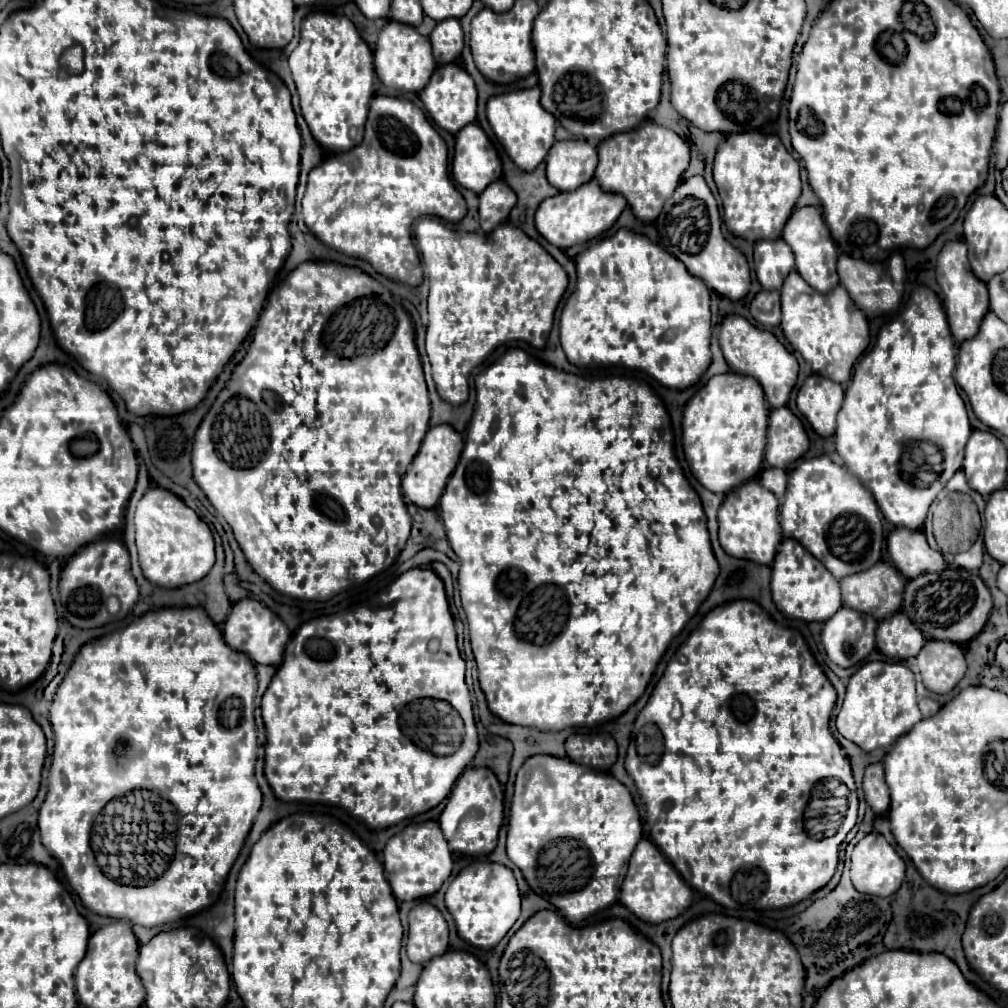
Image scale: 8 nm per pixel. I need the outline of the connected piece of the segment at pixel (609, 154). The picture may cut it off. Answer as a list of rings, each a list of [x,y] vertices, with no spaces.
[[[644,122],[630,132],[614,134],[598,144],[596,180],[604,192],[622,194],[638,220],[654,222],[664,208],[664,202],[680,184],[688,162],[690,148],[676,132],[658,126],[656,122]]]

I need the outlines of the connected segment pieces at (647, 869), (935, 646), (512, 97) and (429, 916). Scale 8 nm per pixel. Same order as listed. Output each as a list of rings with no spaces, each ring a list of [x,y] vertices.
[[[648,838],[640,840],[632,858],[628,874],[620,888],[620,902],[628,906],[640,920],[650,924],[660,924],[682,914],[692,902],[692,888],[680,878],[676,868],[660,854],[656,844]]]
[[[928,640],[916,660],[924,686],[936,694],[948,694],[966,672],[964,652],[954,642]]]
[[[528,88],[528,90],[514,90],[506,94],[492,96],[486,106],[488,122],[506,148],[508,156],[520,166],[522,170],[534,170],[548,154],[548,150],[554,144],[554,130],[556,130],[556,118],[548,114],[540,106],[540,88]]]
[[[428,902],[414,906],[408,914],[408,924],[410,924],[410,930],[408,930],[406,952],[412,962],[424,964],[428,960],[432,960],[434,956],[440,956],[446,952],[446,948],[448,948],[448,924],[438,908],[434,908]]]

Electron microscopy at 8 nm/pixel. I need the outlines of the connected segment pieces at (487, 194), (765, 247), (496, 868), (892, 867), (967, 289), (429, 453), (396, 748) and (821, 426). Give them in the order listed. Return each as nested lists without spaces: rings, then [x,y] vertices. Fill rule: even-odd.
[[[504,180],[492,182],[478,198],[480,198],[480,228],[486,234],[490,234],[498,224],[502,224],[508,218],[512,206],[516,204],[516,194]]]
[[[782,238],[760,240],[754,246],[754,268],[764,290],[780,290],[784,278],[794,270],[794,254]]]
[[[478,862],[466,866],[446,890],[446,908],[452,914],[458,936],[472,946],[494,948],[520,916],[520,892],[510,868],[496,862]]]
[[[870,832],[864,836],[852,850],[852,884],[856,890],[862,894],[872,894],[872,896],[890,896],[894,894],[902,880],[904,880],[904,860],[898,856],[898,852],[886,842],[886,838],[878,832]]]
[[[948,242],[940,250],[938,266],[936,266],[936,280],[944,292],[944,308],[946,308],[952,336],[958,342],[972,338],[978,332],[984,314],[988,312],[988,290],[986,290],[986,284],[980,282],[972,274],[970,262],[968,262],[968,250],[964,242]]]
[[[448,424],[432,426],[426,432],[426,438],[424,438],[416,458],[412,460],[408,472],[402,478],[402,492],[404,492],[404,496],[410,502],[414,502],[416,506],[420,506],[420,508],[436,508],[450,474],[454,472],[454,468],[458,464],[462,446],[464,446],[462,436],[452,426],[448,426]]]
[[[430,568],[404,572],[386,588],[376,606],[358,608],[358,604],[348,604],[350,592],[352,588],[328,596],[328,616],[300,626],[286,646],[282,666],[262,696],[266,728],[264,774],[274,794],[284,802],[330,802],[348,808],[370,828],[388,828],[404,818],[428,812],[448,796],[456,778],[478,752],[478,734],[470,692],[464,682],[464,660],[456,646],[454,618],[438,574]],[[448,702],[452,702],[460,714]],[[302,736],[310,736],[310,742],[304,744]]]
[[[820,374],[806,378],[798,390],[798,410],[810,422],[820,436],[832,436],[836,430],[836,414],[840,412],[844,390],[838,382],[832,382]]]

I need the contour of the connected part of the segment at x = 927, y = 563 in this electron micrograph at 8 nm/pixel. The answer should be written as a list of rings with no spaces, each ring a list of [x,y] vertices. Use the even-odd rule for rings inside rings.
[[[896,528],[888,536],[888,554],[894,566],[908,578],[916,578],[926,572],[940,572],[946,562],[938,550],[932,550],[920,530]]]

